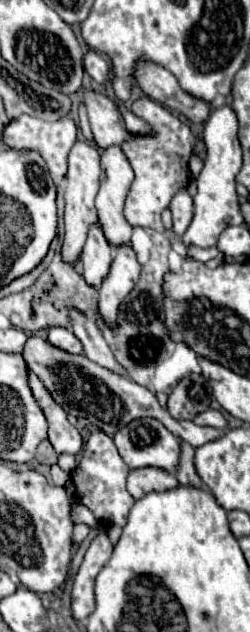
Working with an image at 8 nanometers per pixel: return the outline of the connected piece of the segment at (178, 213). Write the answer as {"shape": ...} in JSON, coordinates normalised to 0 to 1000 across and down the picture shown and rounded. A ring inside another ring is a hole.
{"shape":[[[744,299],[704,305],[704,312],[680,321],[680,334],[688,334],[688,343],[696,343],[696,369],[728,372],[752,362],[752,356],[768,350],[768,340],[776,340],[768,312],[752,309]]]}

